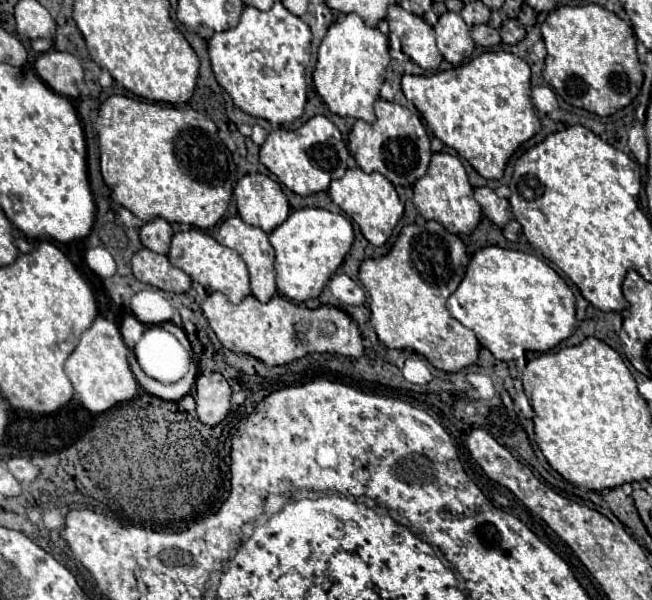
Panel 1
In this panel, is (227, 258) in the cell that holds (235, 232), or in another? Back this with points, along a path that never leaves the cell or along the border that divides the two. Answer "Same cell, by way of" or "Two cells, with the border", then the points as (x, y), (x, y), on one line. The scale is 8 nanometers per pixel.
Two cells, with the border (214, 235), (214, 238), (221, 245), (236, 251), (245, 262), (245, 265), (247, 265), (250, 273), (251, 294)

